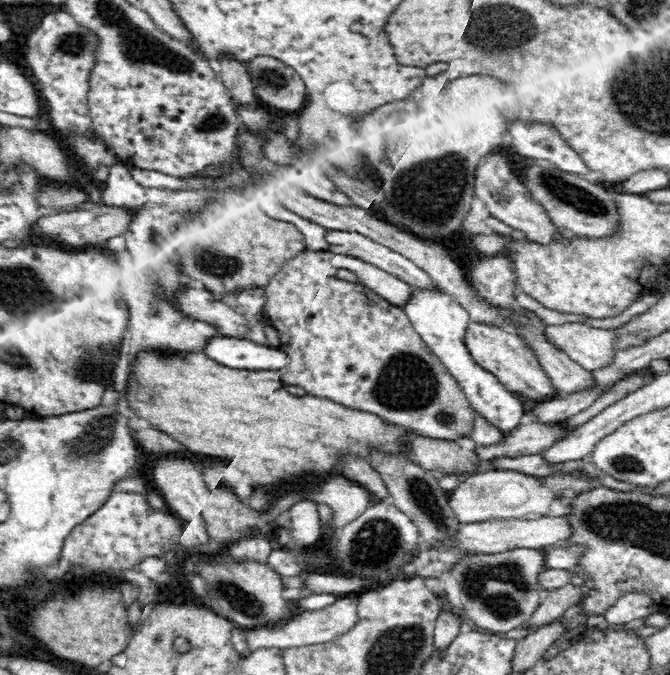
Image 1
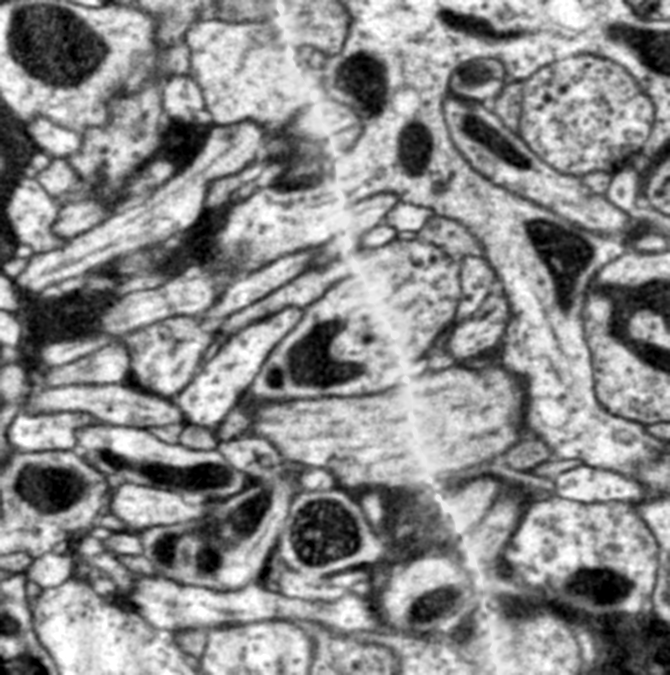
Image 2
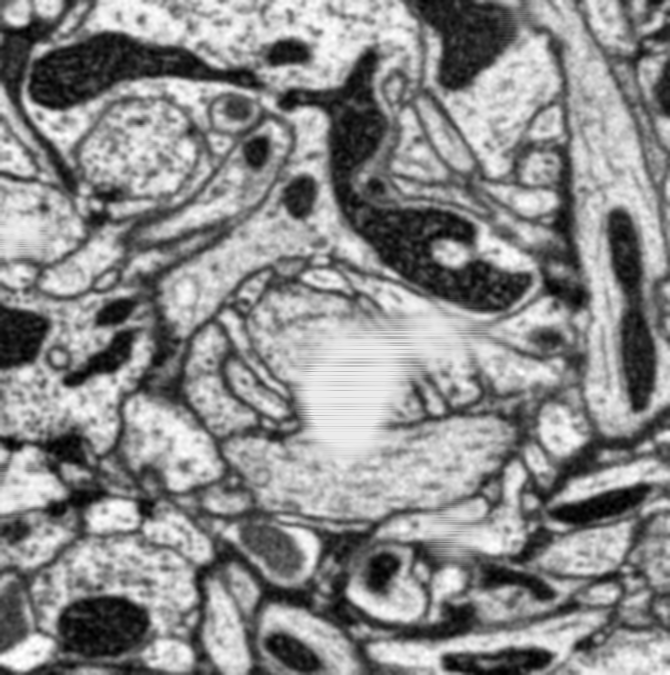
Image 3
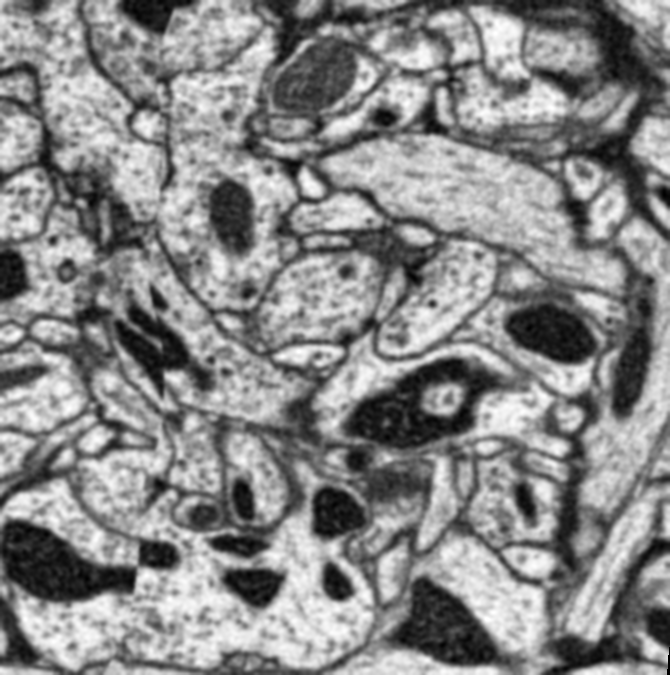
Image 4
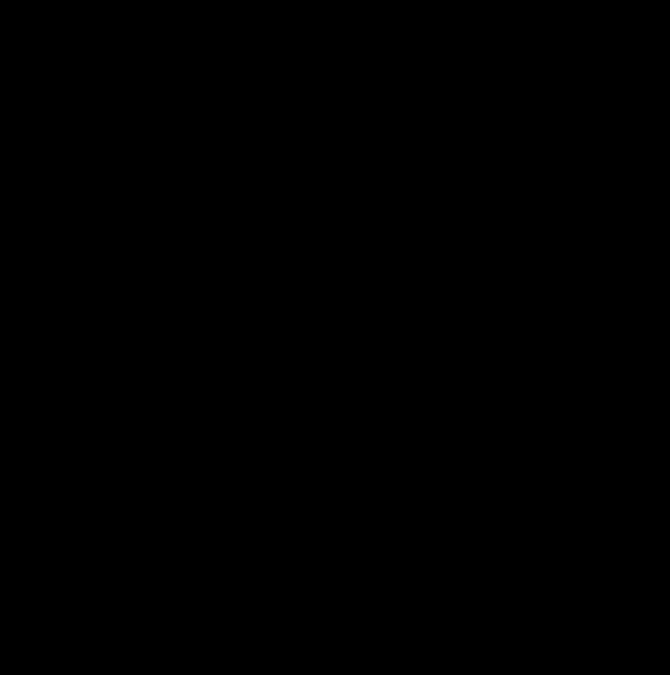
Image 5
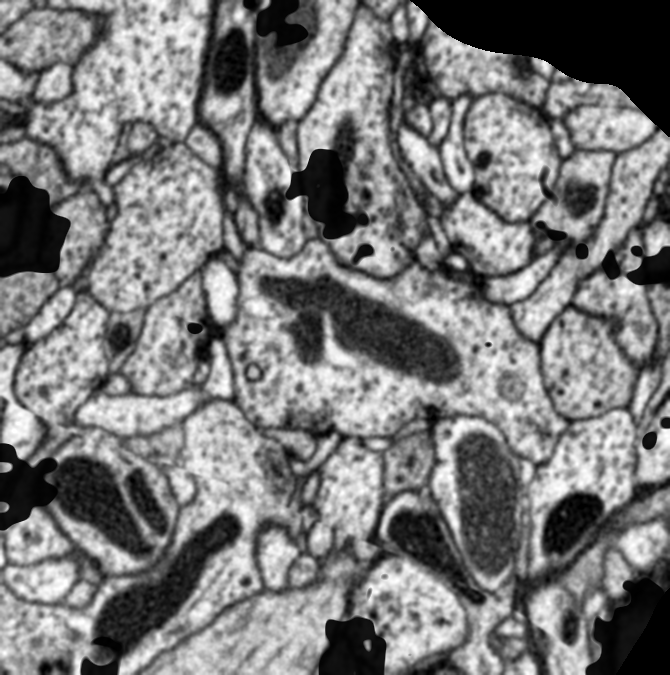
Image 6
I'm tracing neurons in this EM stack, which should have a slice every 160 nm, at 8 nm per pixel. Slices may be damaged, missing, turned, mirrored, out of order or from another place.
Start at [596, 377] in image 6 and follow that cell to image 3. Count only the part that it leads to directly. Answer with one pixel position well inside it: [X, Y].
[102, 599]

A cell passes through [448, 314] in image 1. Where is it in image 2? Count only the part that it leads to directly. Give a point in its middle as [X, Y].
[209, 398]

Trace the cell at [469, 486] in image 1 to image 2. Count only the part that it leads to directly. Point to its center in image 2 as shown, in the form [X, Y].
[136, 454]

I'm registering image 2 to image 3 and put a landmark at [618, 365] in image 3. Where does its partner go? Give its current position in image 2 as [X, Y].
[88, 316]

